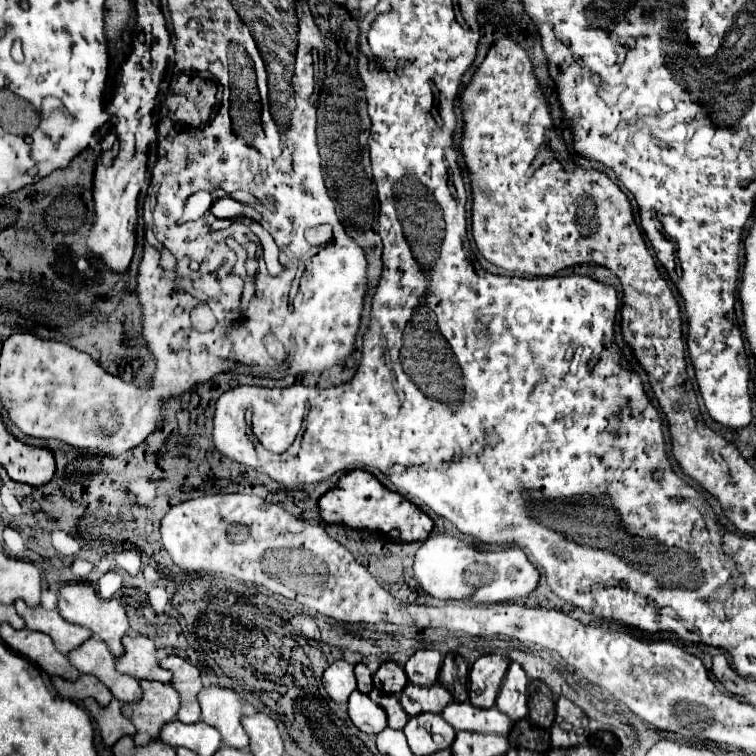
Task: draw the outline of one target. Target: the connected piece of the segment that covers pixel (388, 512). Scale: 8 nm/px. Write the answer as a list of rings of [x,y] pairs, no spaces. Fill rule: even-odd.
[[[351,470],[349,474],[341,476],[337,488],[323,494],[317,506],[321,518],[327,524],[347,526],[353,530],[379,530],[379,532],[399,530],[399,538],[403,542],[427,540],[433,528],[433,520],[423,510],[419,510],[415,504],[411,504],[397,492],[387,490],[373,474],[365,470]]]

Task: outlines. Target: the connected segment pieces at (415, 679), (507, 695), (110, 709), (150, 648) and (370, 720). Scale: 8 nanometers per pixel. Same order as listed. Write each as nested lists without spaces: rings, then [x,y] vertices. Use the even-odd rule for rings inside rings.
[[[419,650],[405,664],[405,674],[409,676],[409,682],[417,686],[433,686],[437,682],[439,670],[441,670],[439,650]]]
[[[511,662],[503,678],[501,690],[497,694],[497,708],[505,712],[513,722],[519,722],[527,718],[529,712],[527,702],[529,702],[529,678],[517,662]]]
[[[111,700],[107,708],[99,708],[97,712],[91,710],[91,714],[95,716],[97,728],[101,732],[101,738],[107,746],[113,746],[123,736],[135,736],[135,726],[131,720],[123,716],[121,706],[123,704],[119,700]]]
[[[125,636],[123,638],[125,654],[117,658],[117,670],[123,674],[129,674],[137,680],[157,680],[157,682],[171,682],[171,672],[163,670],[159,666],[157,648],[153,640],[145,636]]]
[[[355,690],[349,698],[349,718],[365,734],[379,734],[387,726],[387,716],[379,704],[375,704],[367,694]]]

